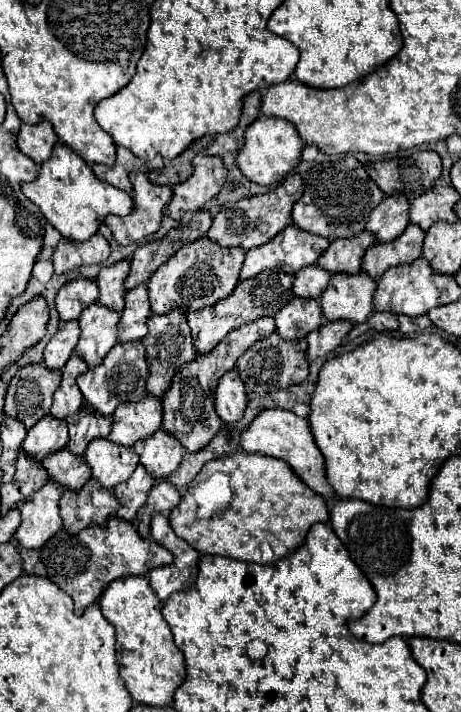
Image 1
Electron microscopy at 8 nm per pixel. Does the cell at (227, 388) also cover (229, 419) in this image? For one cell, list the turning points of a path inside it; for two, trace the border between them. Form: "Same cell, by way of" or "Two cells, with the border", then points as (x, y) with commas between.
Same cell, by way of (234, 416)

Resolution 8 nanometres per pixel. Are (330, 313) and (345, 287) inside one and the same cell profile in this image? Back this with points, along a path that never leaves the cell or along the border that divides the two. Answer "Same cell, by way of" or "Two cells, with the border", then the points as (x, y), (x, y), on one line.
Same cell, by way of (328, 305), (336, 299)

